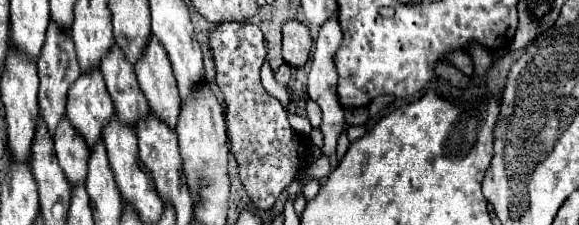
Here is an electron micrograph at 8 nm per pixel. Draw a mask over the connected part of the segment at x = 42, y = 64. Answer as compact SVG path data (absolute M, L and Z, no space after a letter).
M55 23L49 25L47 31L47 39L45 39L45 47L43 53L37 61L37 69L39 69L39 115L47 125L47 131L51 137L55 137L55 129L57 123L65 117L65 105L67 105L67 91L71 87L71 83L75 79L79 79L81 71L79 71L79 63L75 57L75 47L73 47L73 39L65 33L61 33Z

